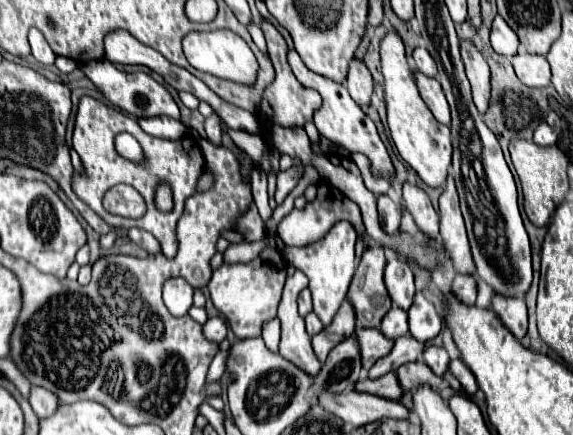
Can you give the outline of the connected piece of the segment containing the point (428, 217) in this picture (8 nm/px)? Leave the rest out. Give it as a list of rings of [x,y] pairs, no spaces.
[[[404,182],[404,206],[408,208],[408,212],[414,216],[418,228],[430,236],[430,238],[438,238],[438,214],[430,202],[430,196],[416,184]]]

